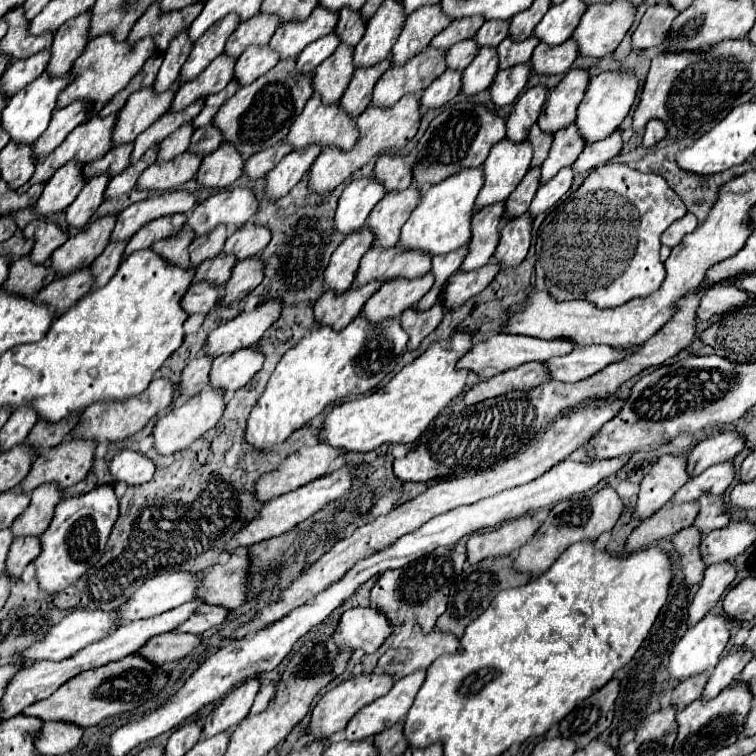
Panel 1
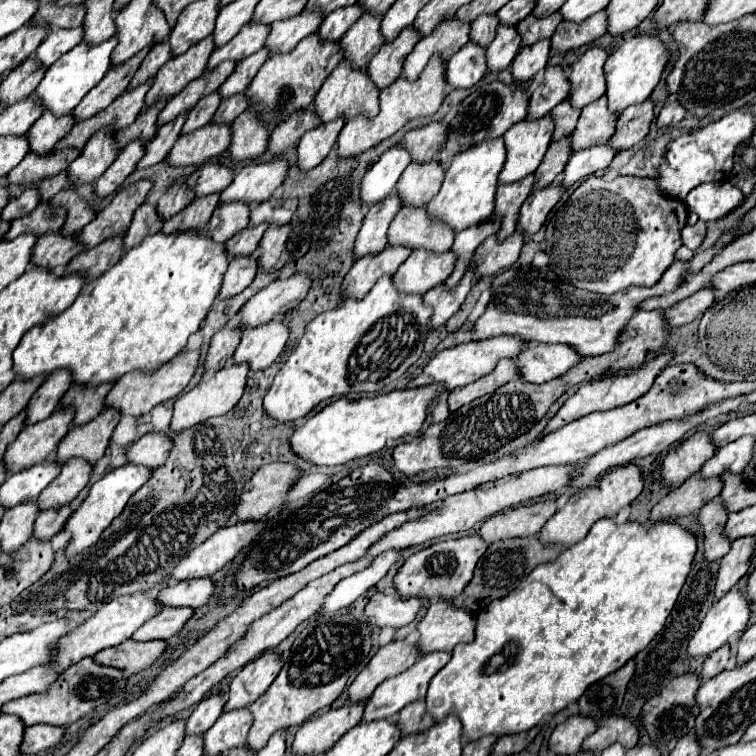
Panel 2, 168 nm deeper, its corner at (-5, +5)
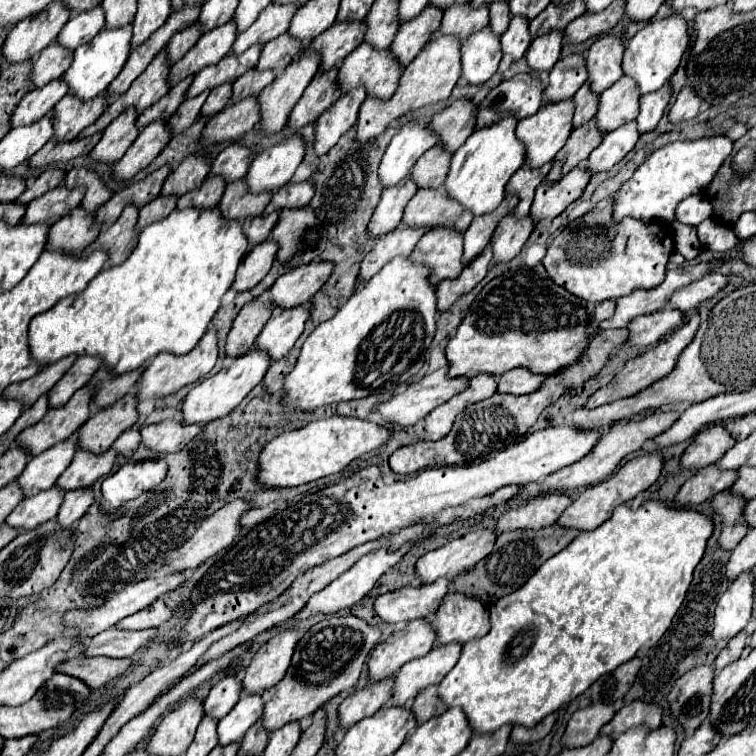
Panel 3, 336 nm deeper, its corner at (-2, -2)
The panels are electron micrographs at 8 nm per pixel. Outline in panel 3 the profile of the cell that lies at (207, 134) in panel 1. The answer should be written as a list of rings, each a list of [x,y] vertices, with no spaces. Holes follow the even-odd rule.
[[[255,67],[249,69],[247,73],[241,75],[241,79],[237,79],[233,83],[233,97],[229,103],[235,103],[249,95],[261,93],[273,79],[275,79],[275,71],[271,71],[271,69],[265,69],[265,71],[257,71]]]

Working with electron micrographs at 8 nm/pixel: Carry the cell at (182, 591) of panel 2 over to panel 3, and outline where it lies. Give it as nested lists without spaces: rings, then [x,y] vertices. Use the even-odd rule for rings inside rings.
[[[157,599],[155,603],[151,603],[149,607],[121,619],[121,623],[117,623],[117,629],[123,631],[141,631],[141,629],[153,629],[159,627],[161,623],[165,623],[167,619],[171,619],[173,609],[169,609],[161,599]]]

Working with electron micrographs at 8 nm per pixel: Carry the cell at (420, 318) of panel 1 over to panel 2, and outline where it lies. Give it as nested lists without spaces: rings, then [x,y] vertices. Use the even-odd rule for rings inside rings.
[[[468,272],[468,274],[464,274],[464,278],[458,282],[456,288],[446,290],[446,288],[440,284],[440,286],[428,290],[428,292],[422,296],[424,304],[434,310],[434,312],[432,312],[432,318],[430,318],[430,328],[438,328],[438,326],[446,324],[446,320],[458,312],[460,304],[464,302],[466,294],[468,294],[470,288],[472,288],[472,282],[474,282],[474,274]]]

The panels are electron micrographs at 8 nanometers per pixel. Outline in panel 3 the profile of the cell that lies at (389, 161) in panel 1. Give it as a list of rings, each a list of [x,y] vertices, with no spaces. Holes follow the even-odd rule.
[[[471,99],[453,101],[449,107],[433,115],[429,129],[439,133],[441,143],[445,143],[447,149],[453,153],[475,131],[475,113],[477,105]]]

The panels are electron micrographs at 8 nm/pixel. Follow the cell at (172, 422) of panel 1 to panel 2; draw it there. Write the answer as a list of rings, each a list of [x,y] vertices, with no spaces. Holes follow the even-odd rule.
[[[232,364],[216,374],[210,376],[210,380],[206,382],[200,382],[194,390],[190,390],[188,394],[182,394],[176,402],[174,402],[174,416],[172,416],[172,422],[170,422],[170,432],[178,434],[186,428],[192,428],[212,416],[222,416],[224,412],[230,412],[240,396],[242,396],[242,390],[246,386],[246,374],[248,374],[248,364],[240,366],[240,364]]]

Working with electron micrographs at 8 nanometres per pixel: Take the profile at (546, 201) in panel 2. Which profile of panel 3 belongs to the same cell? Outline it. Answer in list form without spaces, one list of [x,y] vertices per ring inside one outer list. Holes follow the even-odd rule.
[[[577,165],[561,181],[555,181],[555,183],[543,181],[535,191],[535,201],[531,205],[529,217],[533,217],[535,221],[555,219],[567,209],[567,205],[571,205],[581,197],[589,179],[591,179],[589,169],[585,169],[583,165]]]

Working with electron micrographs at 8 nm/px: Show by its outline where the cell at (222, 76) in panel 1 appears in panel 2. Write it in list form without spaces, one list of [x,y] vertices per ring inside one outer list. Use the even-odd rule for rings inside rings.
[[[252,22],[246,24],[226,46],[222,46],[222,48],[218,48],[218,50],[212,52],[212,56],[208,60],[206,72],[214,70],[224,60],[242,62],[250,54],[258,52],[264,46],[268,30],[270,30],[270,26],[260,26],[260,24],[252,24]]]

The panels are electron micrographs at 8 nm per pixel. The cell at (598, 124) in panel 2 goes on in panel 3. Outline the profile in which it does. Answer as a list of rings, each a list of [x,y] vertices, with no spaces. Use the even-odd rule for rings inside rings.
[[[621,77],[601,93],[599,111],[595,115],[599,127],[609,133],[623,123],[633,121],[639,113],[639,97],[641,93],[637,93],[637,83],[631,77]]]

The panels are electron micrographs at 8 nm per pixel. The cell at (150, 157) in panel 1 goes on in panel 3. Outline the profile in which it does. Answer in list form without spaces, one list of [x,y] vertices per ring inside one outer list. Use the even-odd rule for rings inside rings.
[[[205,91],[205,93],[197,95],[197,97],[189,97],[189,99],[185,99],[185,101],[179,105],[179,109],[175,111],[175,115],[173,115],[171,121],[169,121],[171,127],[173,127],[173,135],[177,135],[177,133],[181,133],[183,129],[187,129],[187,127],[199,117],[199,111],[201,111],[207,95],[209,95],[209,91]]]

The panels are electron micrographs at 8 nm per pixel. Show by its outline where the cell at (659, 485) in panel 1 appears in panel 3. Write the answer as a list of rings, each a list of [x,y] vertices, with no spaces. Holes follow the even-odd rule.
[[[721,423],[709,425],[693,437],[691,445],[681,457],[681,465],[687,469],[707,467],[711,463],[717,463],[723,457],[723,453],[727,453],[727,449],[731,449],[733,445],[735,439]]]

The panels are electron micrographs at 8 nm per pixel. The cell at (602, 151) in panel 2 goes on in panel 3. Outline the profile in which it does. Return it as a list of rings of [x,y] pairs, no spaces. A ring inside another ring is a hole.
[[[631,121],[629,125],[621,125],[621,129],[607,133],[603,143],[589,155],[587,169],[591,173],[611,169],[615,163],[619,163],[635,147],[637,139],[639,139],[637,121]]]

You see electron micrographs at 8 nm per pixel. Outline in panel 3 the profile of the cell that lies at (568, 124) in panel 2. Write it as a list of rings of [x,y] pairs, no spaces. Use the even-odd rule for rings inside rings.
[[[587,81],[573,99],[575,99],[575,103],[577,103],[575,117],[573,117],[573,125],[579,127],[579,125],[583,125],[585,121],[589,121],[591,117],[595,117],[599,95],[595,95],[595,93],[589,89],[589,81]]]

